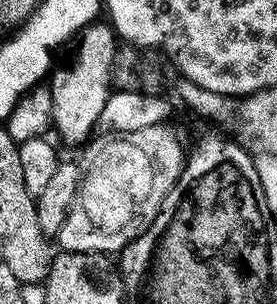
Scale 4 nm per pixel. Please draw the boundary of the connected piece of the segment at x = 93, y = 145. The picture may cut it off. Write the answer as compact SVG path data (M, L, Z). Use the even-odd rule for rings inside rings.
M167 123L146 126L146 130L100 134L83 145L84 153L78 157L80 165L80 195L70 206L66 222L58 237L59 247L66 252L119 253L129 242L135 240L156 221L160 207L175 188L184 169L186 147L180 136Z

